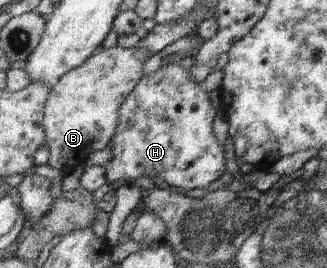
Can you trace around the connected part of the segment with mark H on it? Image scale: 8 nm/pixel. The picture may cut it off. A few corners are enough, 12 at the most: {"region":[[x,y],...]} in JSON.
{"region":[[181,65],[117,109],[106,183],[185,192],[230,169],[216,110]]}

